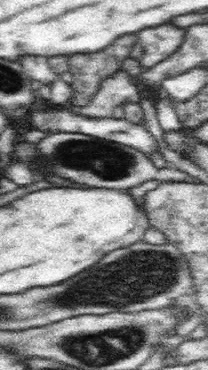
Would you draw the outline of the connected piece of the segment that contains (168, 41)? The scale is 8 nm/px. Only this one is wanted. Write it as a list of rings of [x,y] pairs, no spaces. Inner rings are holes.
[[[158,26],[152,30],[142,30],[137,34],[136,38],[143,48],[138,68],[152,68],[178,50],[183,41],[184,31]]]

